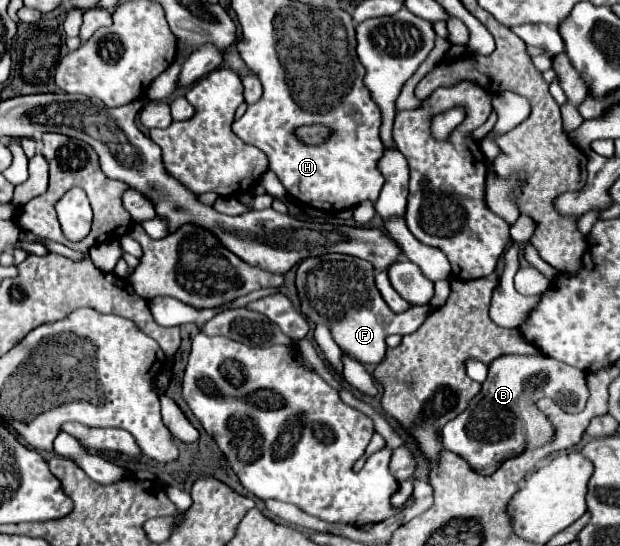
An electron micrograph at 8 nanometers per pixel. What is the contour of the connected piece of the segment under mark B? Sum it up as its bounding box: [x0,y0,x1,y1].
[442,354,588,474]

